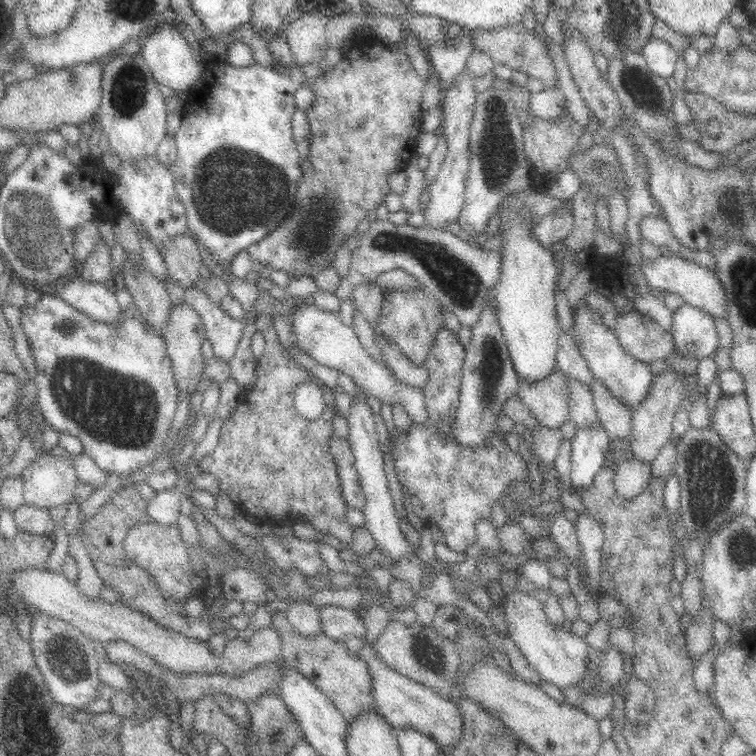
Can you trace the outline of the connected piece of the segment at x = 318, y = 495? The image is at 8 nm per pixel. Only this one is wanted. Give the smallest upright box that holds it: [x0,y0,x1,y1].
[199,316,355,544]

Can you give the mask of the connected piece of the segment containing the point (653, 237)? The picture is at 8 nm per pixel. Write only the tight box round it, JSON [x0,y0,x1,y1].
[640,216,692,259]

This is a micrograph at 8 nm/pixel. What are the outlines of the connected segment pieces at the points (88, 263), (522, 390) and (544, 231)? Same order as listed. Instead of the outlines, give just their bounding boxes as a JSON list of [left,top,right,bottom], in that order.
[[78,236,113,284],[516,372,568,428],[534,208,574,249]]

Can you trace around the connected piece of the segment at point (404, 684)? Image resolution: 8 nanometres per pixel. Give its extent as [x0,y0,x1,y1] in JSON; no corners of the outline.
[354,637,460,751]

